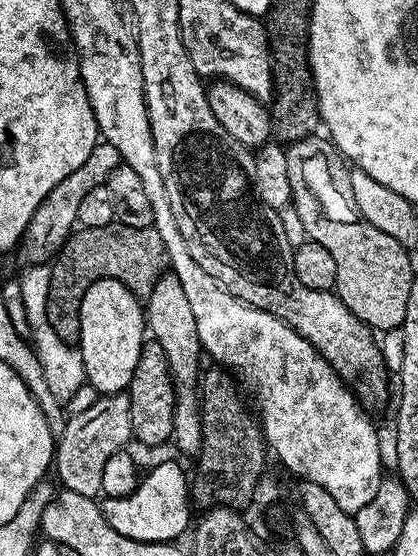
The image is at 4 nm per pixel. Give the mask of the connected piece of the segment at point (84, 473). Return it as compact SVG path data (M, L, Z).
M128 393L102 394L94 397L94 402L90 406L85 406L74 418L70 417L55 442L55 474L61 480L61 486L71 492L79 492L79 496L87 496L96 499L101 494L103 484L103 467L107 460L111 460L113 454L122 453L125 446L133 438L131 428L131 404Z

